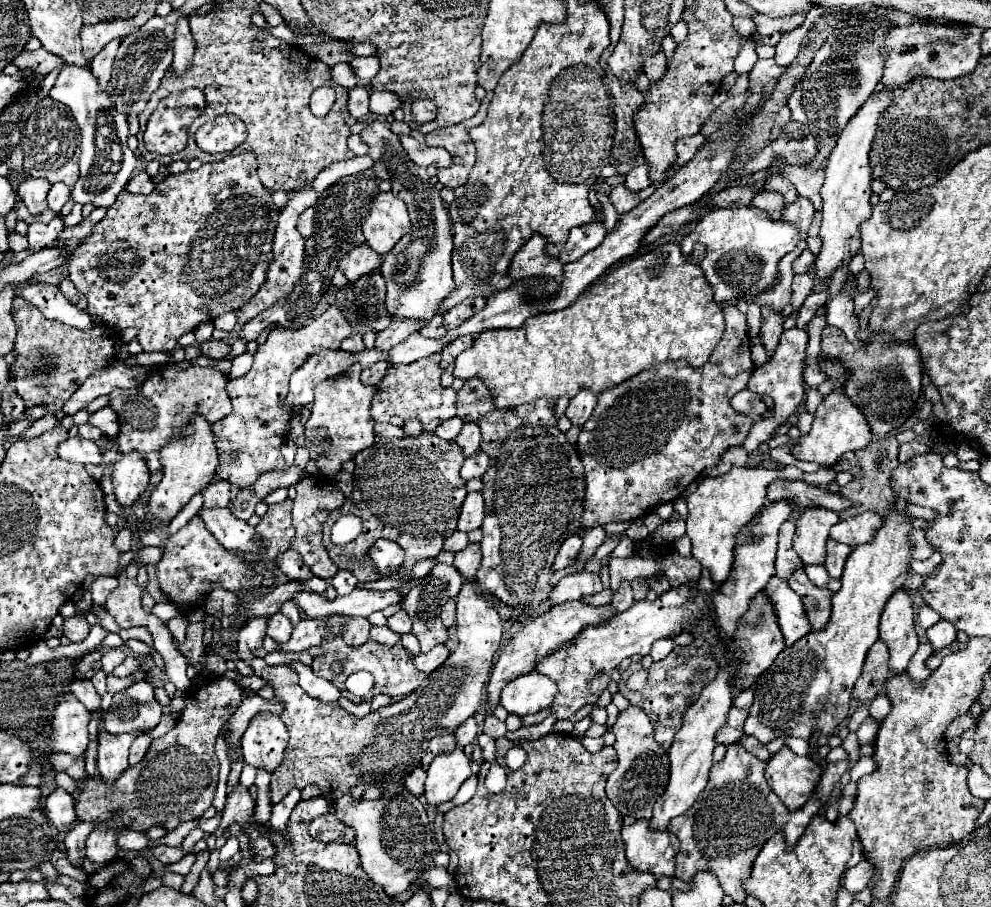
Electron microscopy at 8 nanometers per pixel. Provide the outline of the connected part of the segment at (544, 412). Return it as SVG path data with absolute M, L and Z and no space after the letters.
M468 379L464 383L464 387L458 391L458 417L462 421L476 421L480 425L480 431L482 431L480 449L490 457L490 467L488 467L488 471L482 477L482 483L484 483L482 495L484 495L484 503L486 503L486 517L484 517L484 523L480 527L482 533L484 533L484 537L480 541L480 547L482 547L482 565L480 565L480 569L476 573L476 581L478 581L478 587L484 593L492 593L500 601L504 601L506 605L520 607L520 609L534 609L544 599L548 599L548 593L552 591L552 581L550 581L550 577L552 577L552 561L554 561L560 545L568 539L568 535L576 535L582 529L584 493L586 493L584 465L582 465L582 459L580 459L580 455L576 451L576 445L572 445L566 439L566 433L562 433L558 429L558 419L554 415L554 405L556 405L556 401L544 401L544 399L540 399L540 401L534 401L532 405L518 405L516 409L498 409L496 405L492 405L492 393L488 393L488 387L480 379Z

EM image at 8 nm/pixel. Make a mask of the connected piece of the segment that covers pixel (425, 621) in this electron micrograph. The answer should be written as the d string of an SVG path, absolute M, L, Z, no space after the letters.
M436 563L432 567L432 571L422 577L422 579L416 579L412 589L404 595L404 601L402 601L402 609L410 615L412 619L412 633L418 637L420 641L420 651L430 651L434 645L438 643L444 643L448 639L448 631L446 627L442 625L440 621L440 609L444 607L444 601L448 599L456 599L458 593L460 593L460 587L462 587L462 575L458 569L454 569L454 565L448 565L448 563Z

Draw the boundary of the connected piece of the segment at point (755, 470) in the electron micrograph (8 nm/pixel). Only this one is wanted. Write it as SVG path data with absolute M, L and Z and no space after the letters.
M787 465L784 469L764 469L764 467L732 467L726 475L706 477L692 495L686 497L688 519L686 535L692 541L692 555L710 571L712 581L724 583L730 575L734 563L734 537L740 525L746 525L760 507L766 505L768 485L776 479L801 480L812 485L827 485L835 481L836 472L829 467L822 467L813 473Z

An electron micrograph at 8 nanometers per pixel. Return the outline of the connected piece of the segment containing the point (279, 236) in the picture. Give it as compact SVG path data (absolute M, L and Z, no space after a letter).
M304 183L300 189L294 189L288 193L288 203L280 209L280 219L278 219L278 227L274 233L274 245L272 245L272 253L274 253L274 261L270 263L270 269L266 273L266 281L264 287L260 287L260 293L256 293L252 297L252 301L248 305L244 305L240 311L236 311L238 315L238 323L246 323L252 317L256 317L260 311L264 311L266 307L272 307L276 301L284 301L284 297L288 297L292 293L292 287L296 283L296 279L302 273L302 263L304 263L304 243L306 239L298 233L296 223L298 217L302 215L304 209L312 207L316 203L318 195L312 187L312 183Z

